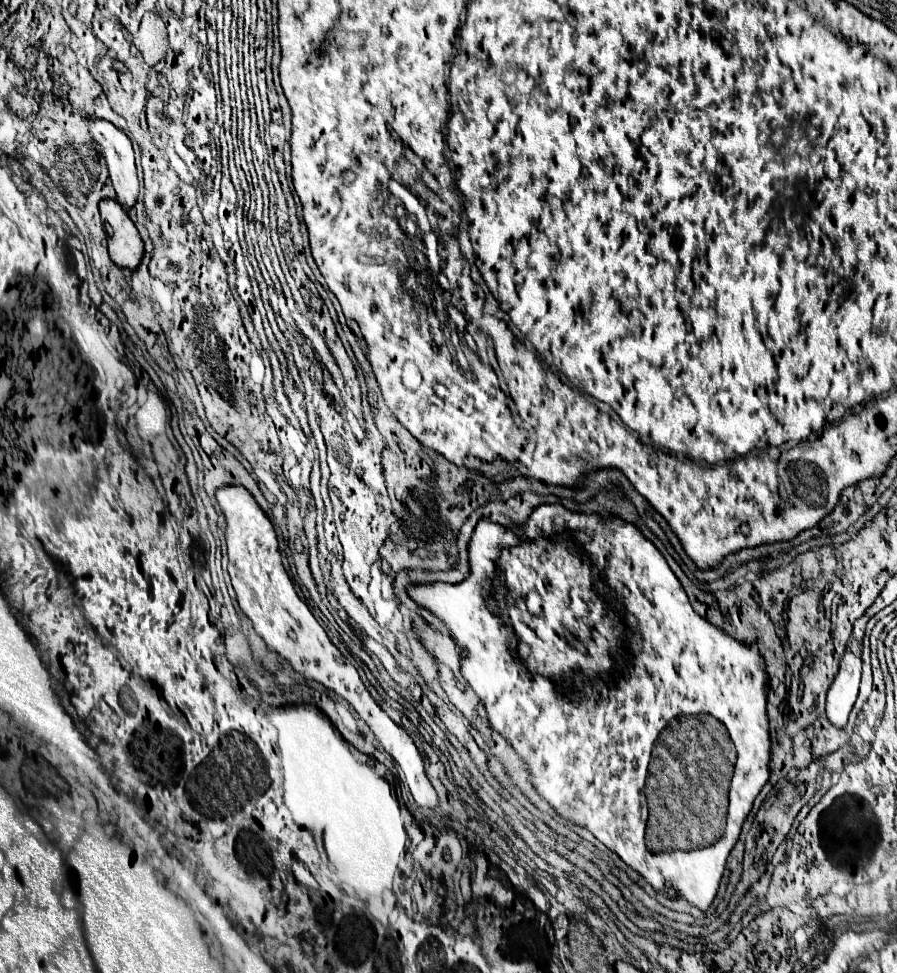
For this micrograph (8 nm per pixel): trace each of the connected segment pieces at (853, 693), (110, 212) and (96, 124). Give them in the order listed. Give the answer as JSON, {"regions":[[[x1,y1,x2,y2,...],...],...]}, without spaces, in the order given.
{"regions":[[[848,646,840,660,840,670,832,686,828,688,828,698,826,698,826,716,838,728,846,726,848,714,856,702,860,672,862,672,860,654]],[[112,198,100,200,100,216,108,230,110,258,118,266,134,270,144,254,144,242,138,234,136,224,130,220,128,212]],[[88,118,88,128,108,164,110,180,116,188,116,200,124,208,134,206,138,198,138,178,130,138,104,118]]]}

